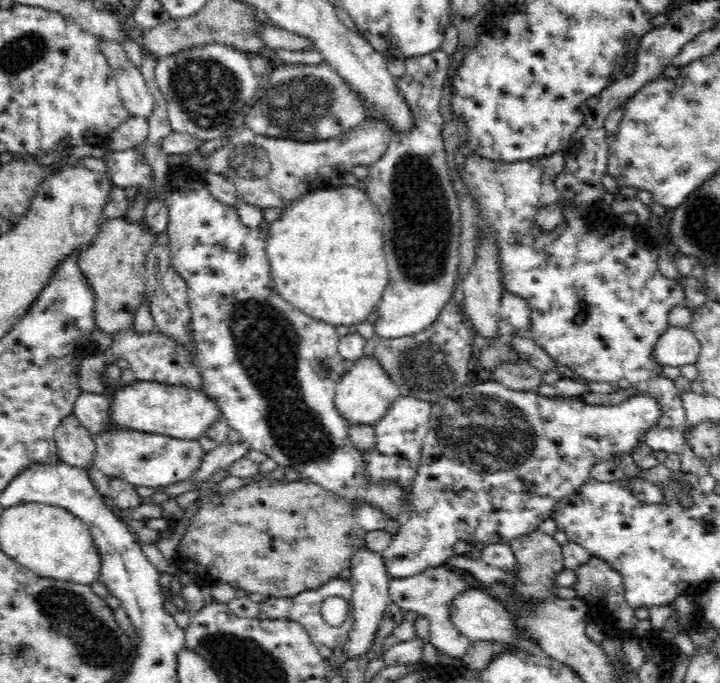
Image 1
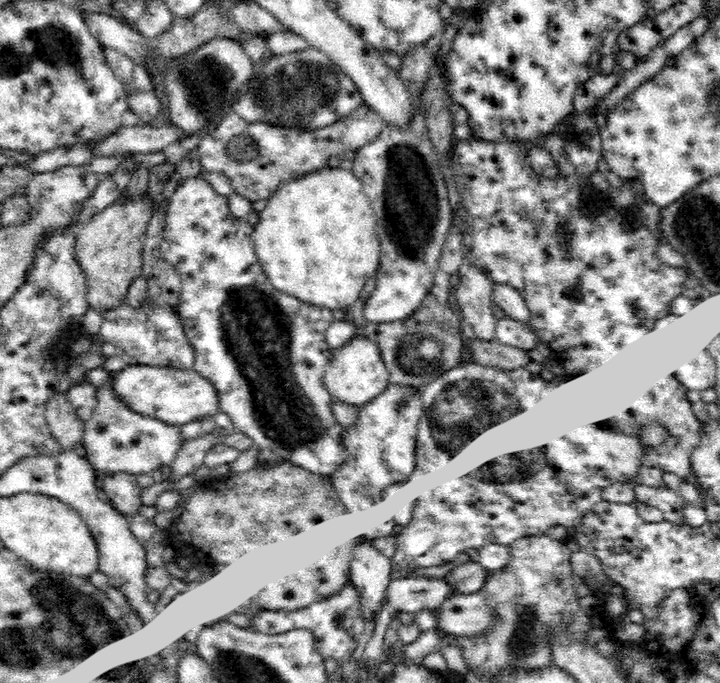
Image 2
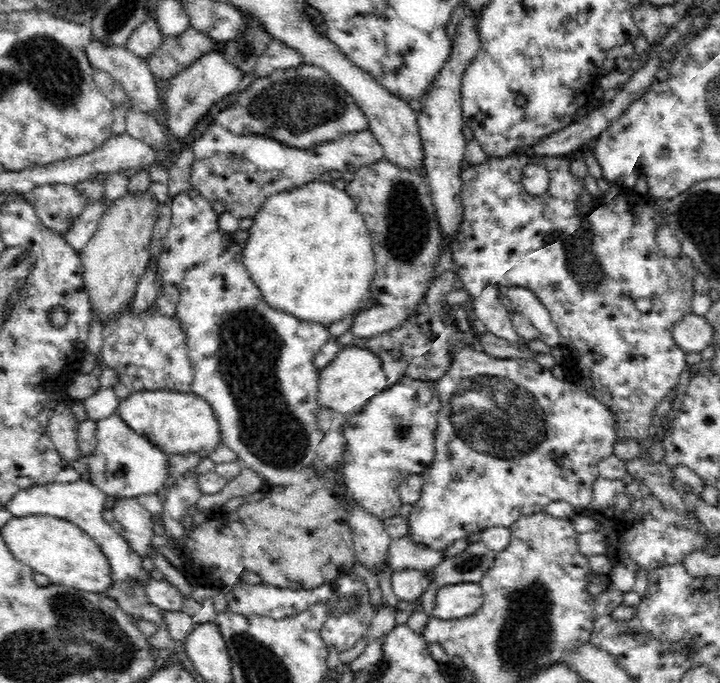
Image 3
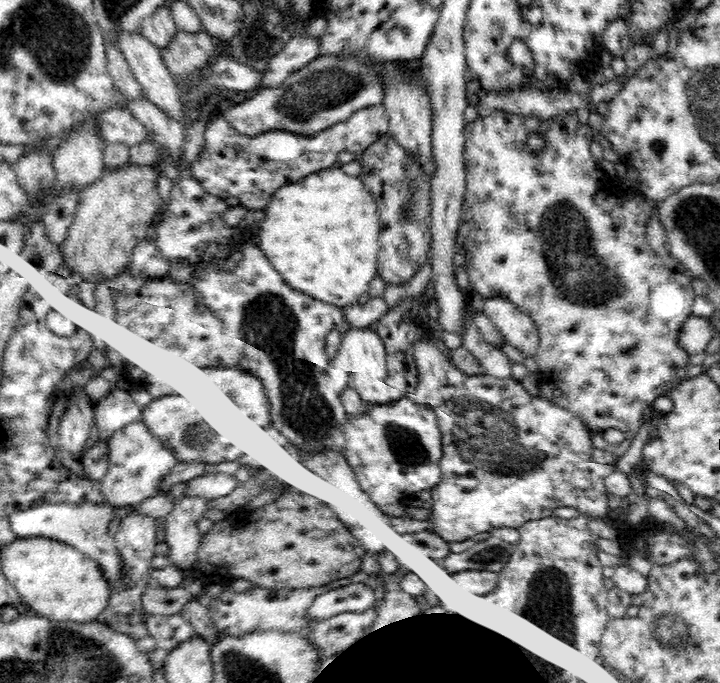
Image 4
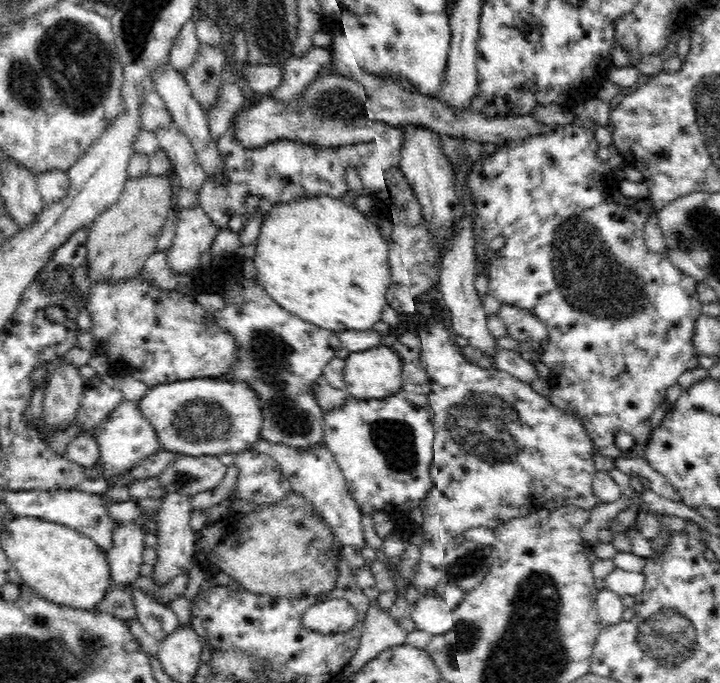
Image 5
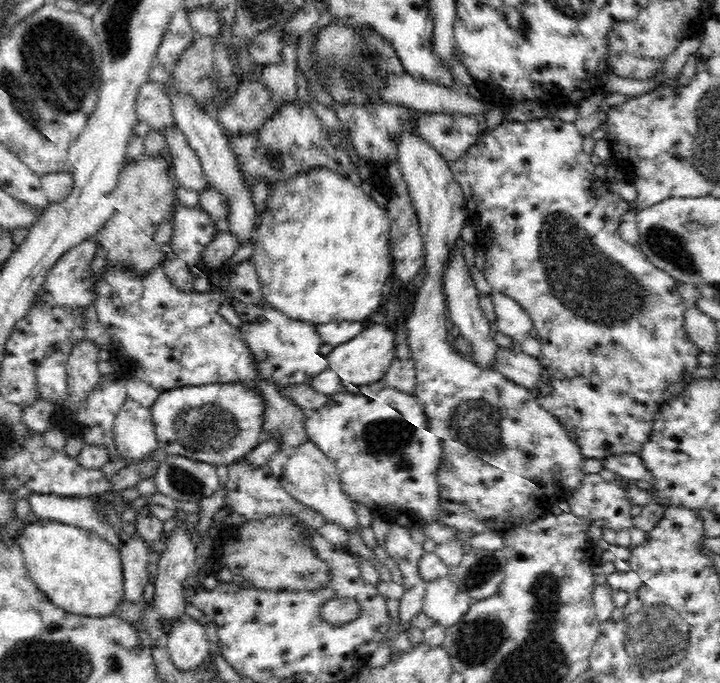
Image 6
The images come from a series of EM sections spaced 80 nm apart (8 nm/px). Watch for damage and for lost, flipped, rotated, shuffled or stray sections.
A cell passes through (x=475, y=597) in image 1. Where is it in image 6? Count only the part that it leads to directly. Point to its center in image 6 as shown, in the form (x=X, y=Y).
(x=446, y=605)

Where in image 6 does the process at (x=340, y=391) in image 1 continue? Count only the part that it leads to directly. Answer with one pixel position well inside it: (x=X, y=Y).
(x=362, y=360)

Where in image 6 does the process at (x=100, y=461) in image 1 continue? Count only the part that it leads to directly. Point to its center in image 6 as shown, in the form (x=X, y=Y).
(x=134, y=432)

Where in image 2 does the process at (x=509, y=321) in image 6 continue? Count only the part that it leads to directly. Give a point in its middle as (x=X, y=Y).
(x=509, y=300)

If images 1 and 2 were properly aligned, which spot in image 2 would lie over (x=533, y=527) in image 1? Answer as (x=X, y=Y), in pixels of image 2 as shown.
(x=537, y=534)

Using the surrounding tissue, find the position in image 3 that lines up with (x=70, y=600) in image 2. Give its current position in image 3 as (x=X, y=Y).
(x=81, y=611)

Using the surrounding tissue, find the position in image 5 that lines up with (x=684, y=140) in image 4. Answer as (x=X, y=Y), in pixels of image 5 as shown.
(x=689, y=145)

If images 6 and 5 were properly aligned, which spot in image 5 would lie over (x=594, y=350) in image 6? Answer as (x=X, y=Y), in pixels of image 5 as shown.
(x=602, y=352)

